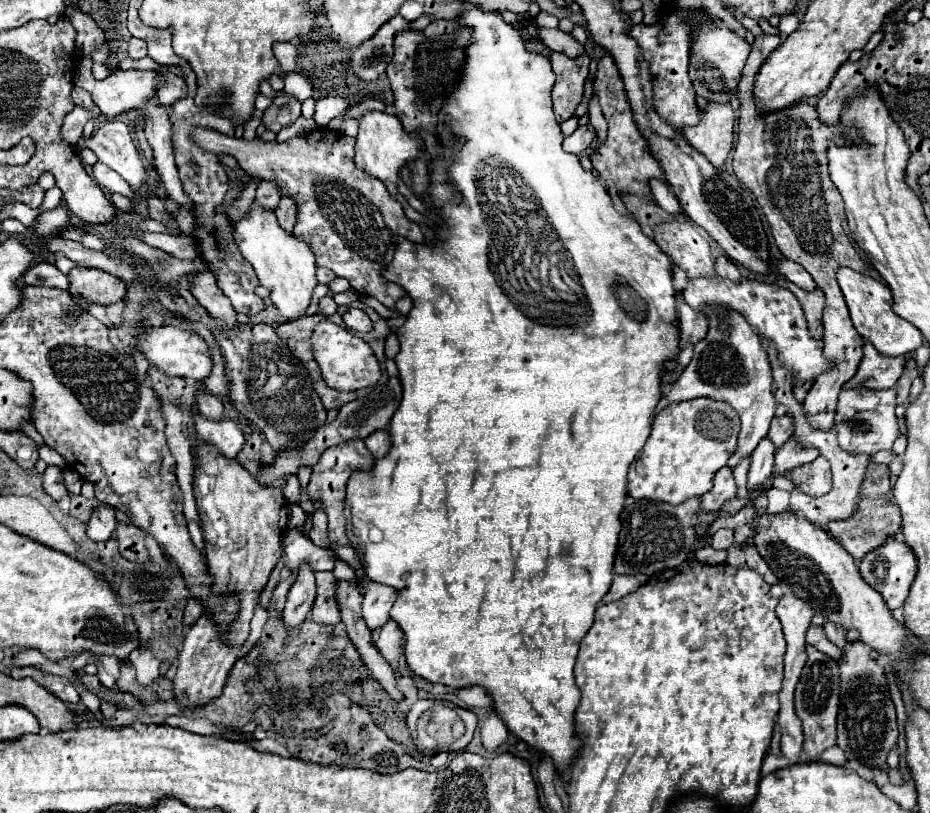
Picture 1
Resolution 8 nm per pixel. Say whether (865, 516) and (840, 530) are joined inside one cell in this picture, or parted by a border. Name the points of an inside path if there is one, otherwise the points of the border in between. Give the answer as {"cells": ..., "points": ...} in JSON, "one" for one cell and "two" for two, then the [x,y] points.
{"cells":"one","points":[[854,523]]}

